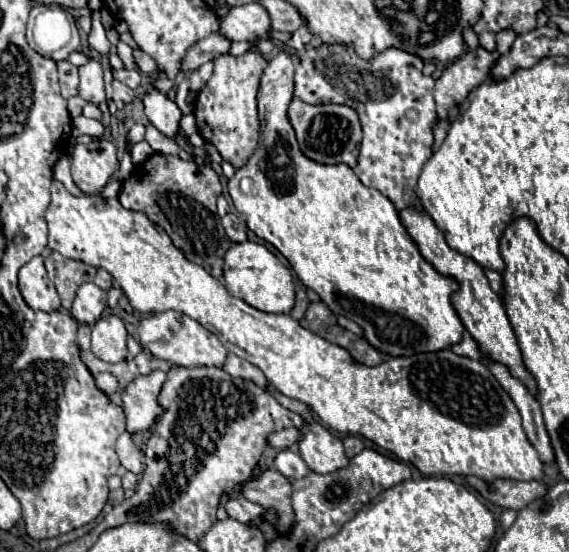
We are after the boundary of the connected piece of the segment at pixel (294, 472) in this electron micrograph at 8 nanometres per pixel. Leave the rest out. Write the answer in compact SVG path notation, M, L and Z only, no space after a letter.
M285 449L281 453L277 453L275 457L275 467L281 475L285 475L287 479L301 479L301 477L307 477L309 475L309 467L305 465L305 461L301 461L301 455L291 451L291 449Z

